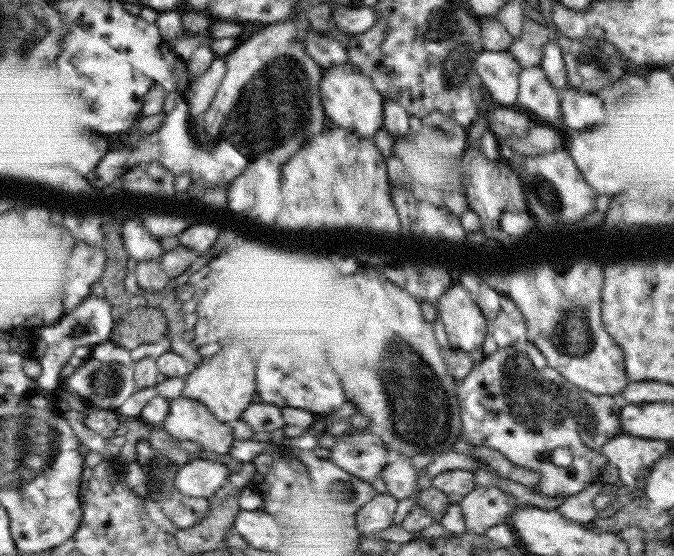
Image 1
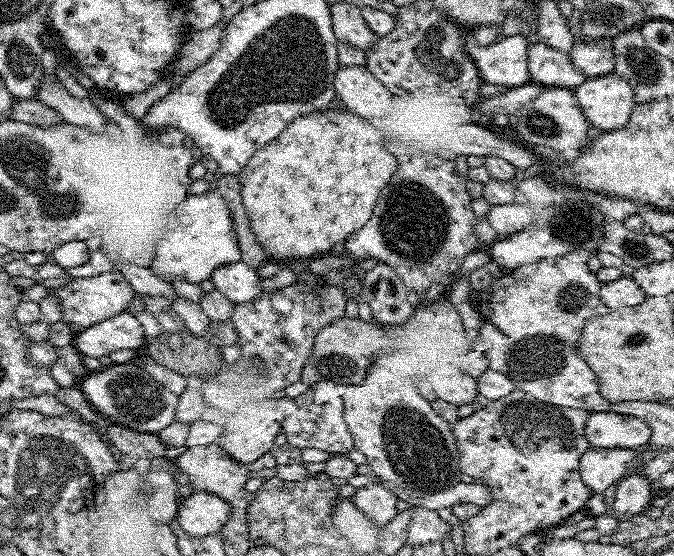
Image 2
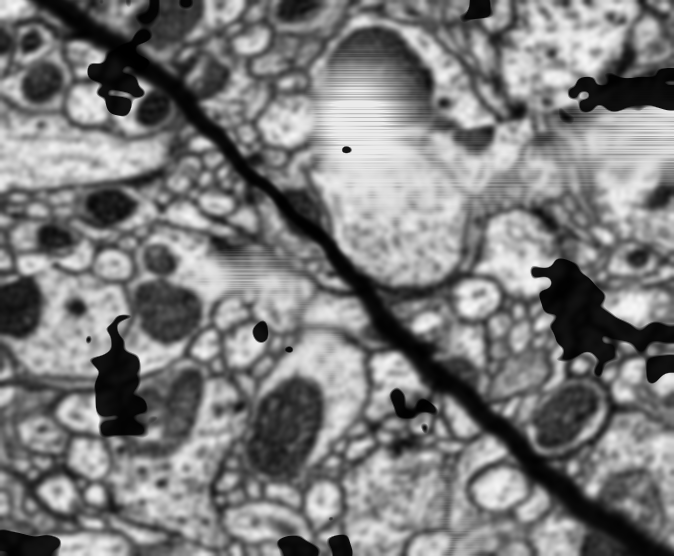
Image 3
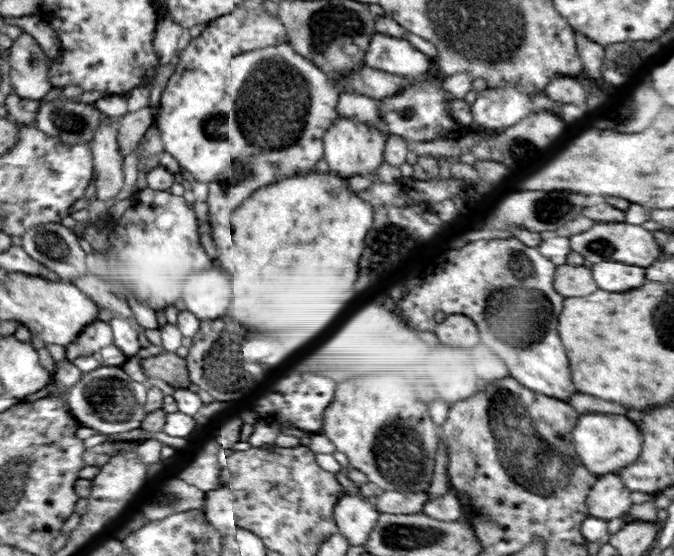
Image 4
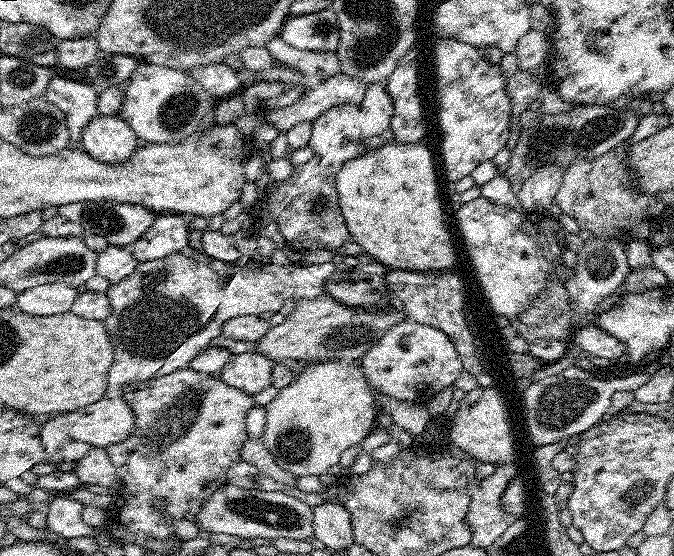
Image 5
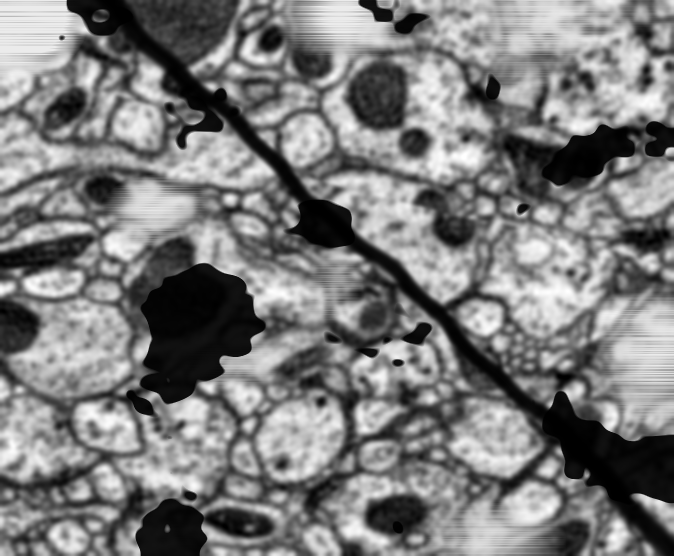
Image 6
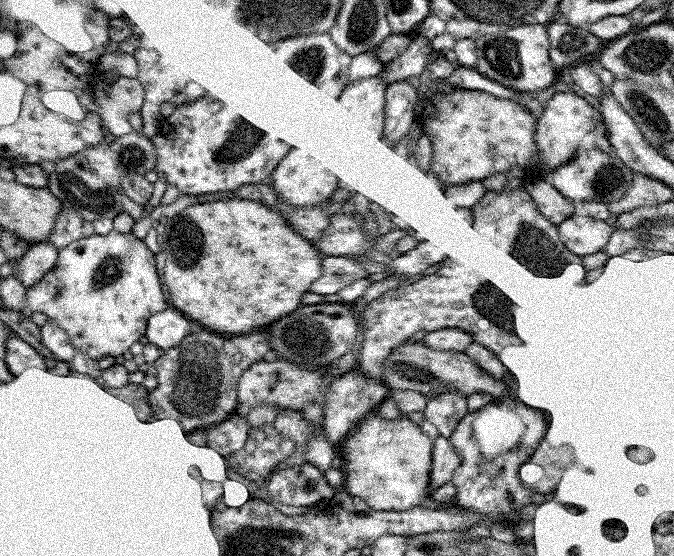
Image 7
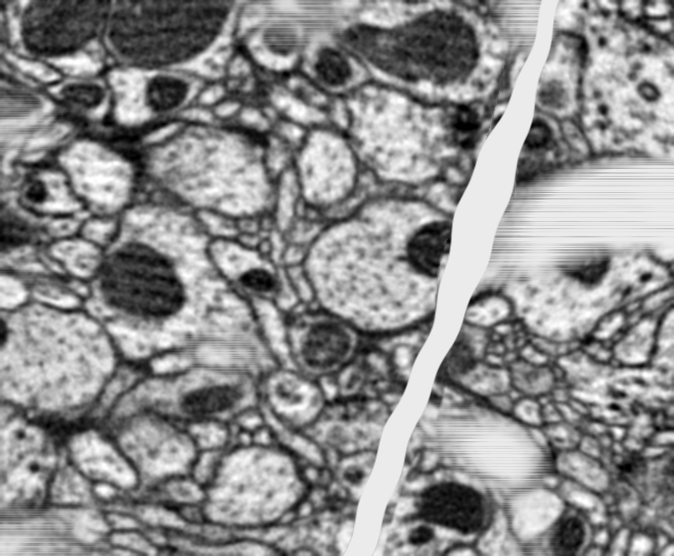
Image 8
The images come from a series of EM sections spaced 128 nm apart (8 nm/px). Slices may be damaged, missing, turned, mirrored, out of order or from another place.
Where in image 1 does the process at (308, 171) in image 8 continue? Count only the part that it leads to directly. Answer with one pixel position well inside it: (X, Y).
(348, 98)

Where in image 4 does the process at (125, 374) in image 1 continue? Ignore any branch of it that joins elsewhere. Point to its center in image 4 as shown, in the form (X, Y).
(105, 399)

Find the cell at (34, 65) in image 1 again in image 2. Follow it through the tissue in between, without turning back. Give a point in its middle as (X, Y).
(11, 13)

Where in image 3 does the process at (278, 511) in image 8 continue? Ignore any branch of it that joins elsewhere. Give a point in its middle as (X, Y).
(313, 395)

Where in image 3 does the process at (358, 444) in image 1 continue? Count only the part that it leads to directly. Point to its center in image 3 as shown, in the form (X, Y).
(322, 504)

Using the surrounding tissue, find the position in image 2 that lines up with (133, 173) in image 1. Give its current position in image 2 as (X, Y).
(162, 131)

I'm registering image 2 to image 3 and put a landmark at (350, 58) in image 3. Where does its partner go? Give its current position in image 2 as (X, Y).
(311, 44)

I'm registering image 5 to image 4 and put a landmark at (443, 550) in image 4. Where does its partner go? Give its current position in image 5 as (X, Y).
(244, 519)

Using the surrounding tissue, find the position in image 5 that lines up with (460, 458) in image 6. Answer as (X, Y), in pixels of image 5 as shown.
(477, 452)

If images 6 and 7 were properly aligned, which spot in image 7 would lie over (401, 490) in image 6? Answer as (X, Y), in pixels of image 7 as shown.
(281, 523)

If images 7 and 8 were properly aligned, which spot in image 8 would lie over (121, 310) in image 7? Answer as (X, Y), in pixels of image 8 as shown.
(545, 290)

